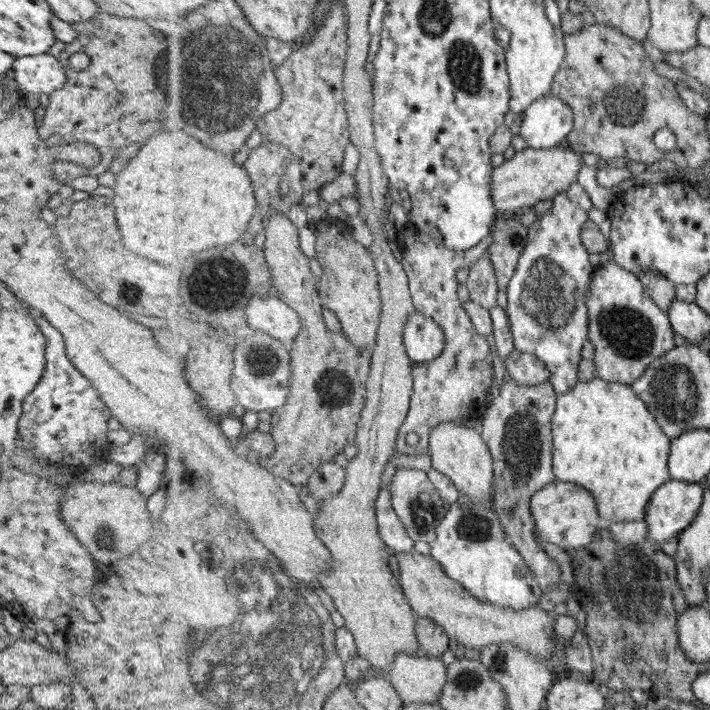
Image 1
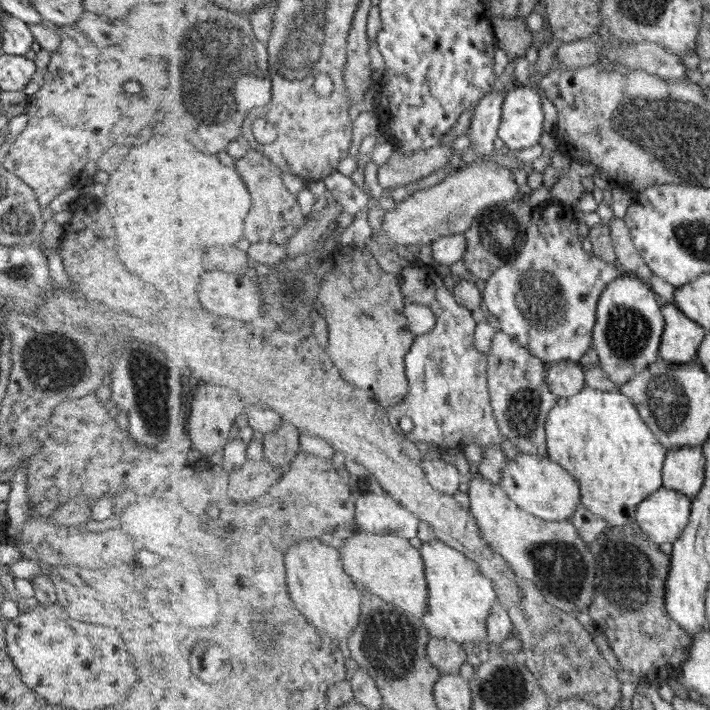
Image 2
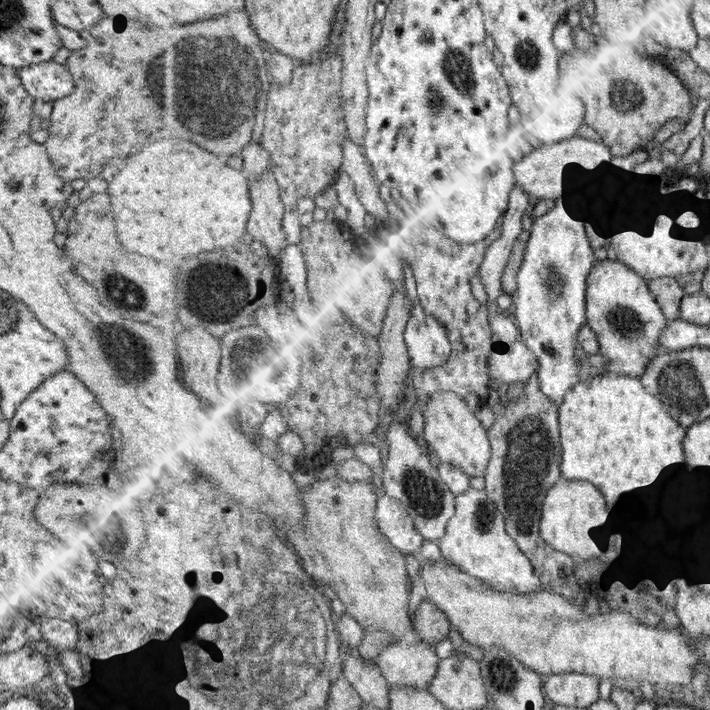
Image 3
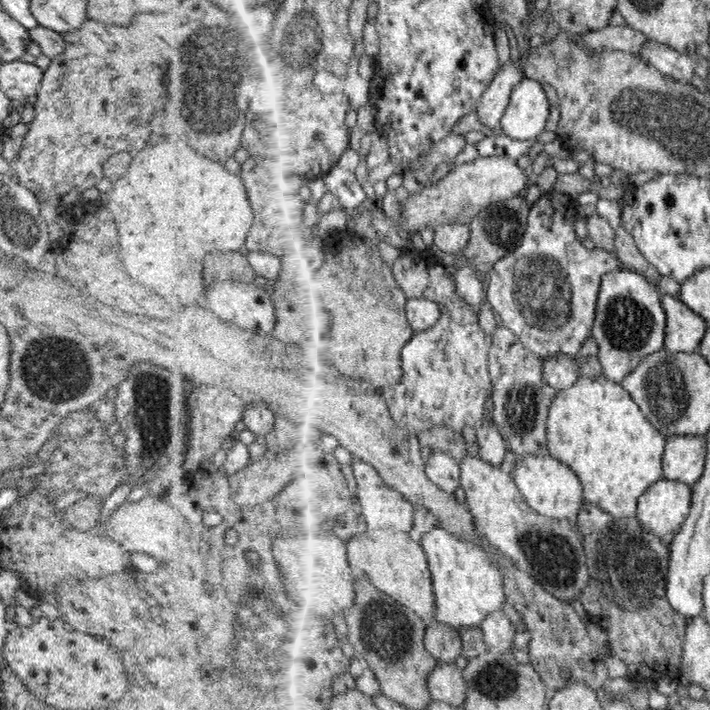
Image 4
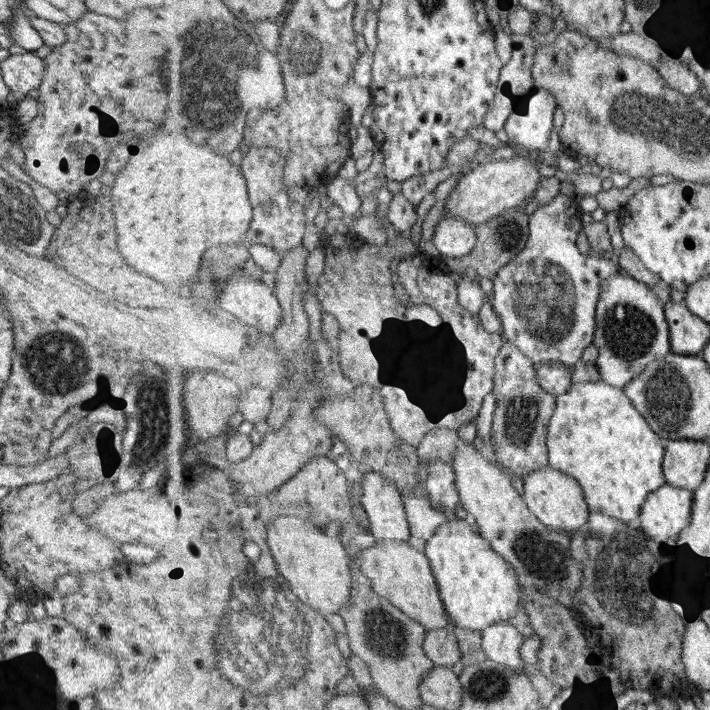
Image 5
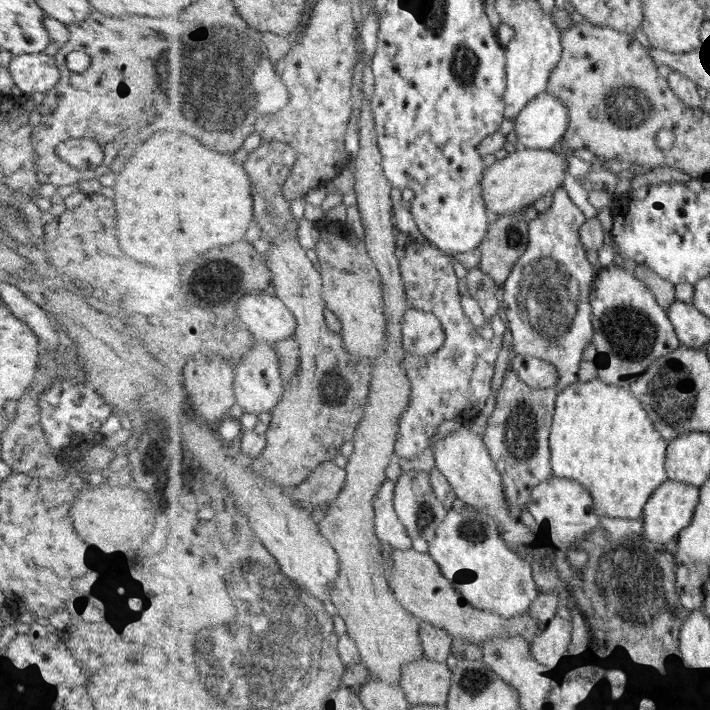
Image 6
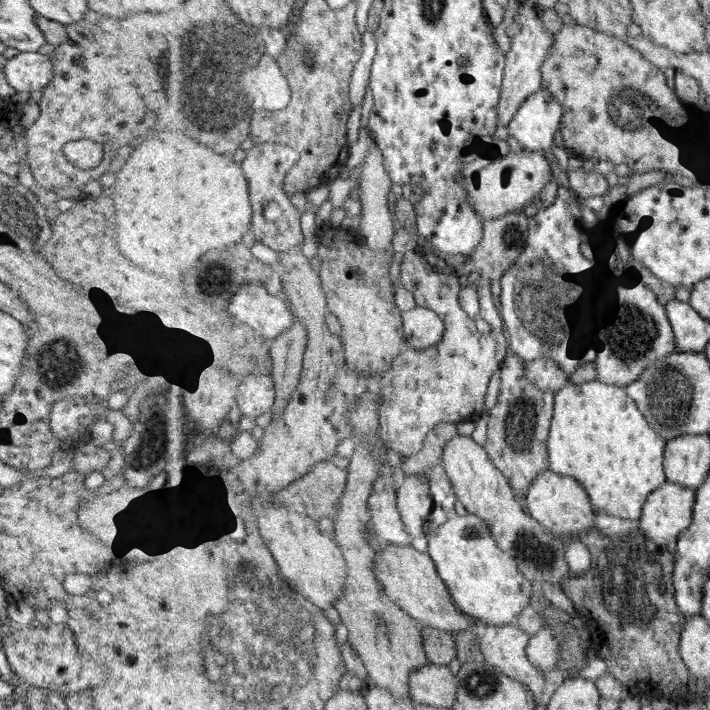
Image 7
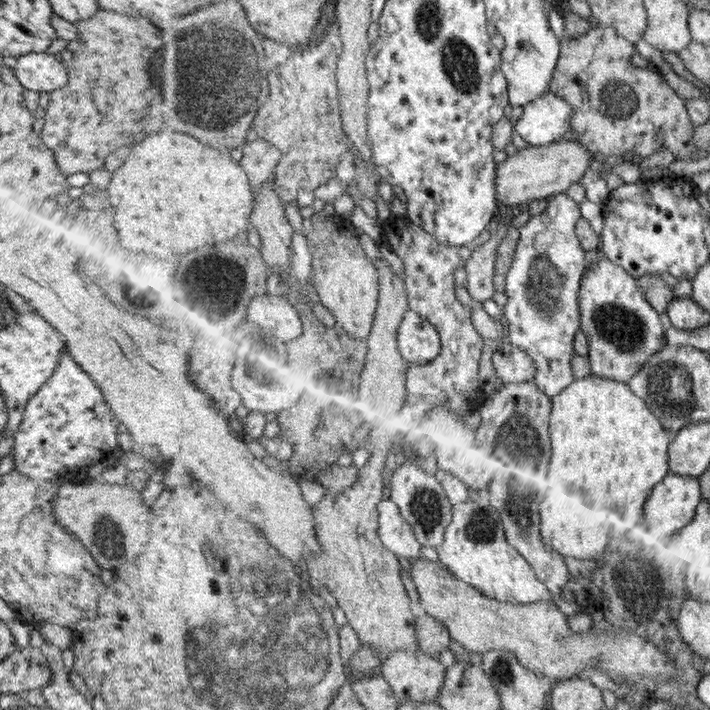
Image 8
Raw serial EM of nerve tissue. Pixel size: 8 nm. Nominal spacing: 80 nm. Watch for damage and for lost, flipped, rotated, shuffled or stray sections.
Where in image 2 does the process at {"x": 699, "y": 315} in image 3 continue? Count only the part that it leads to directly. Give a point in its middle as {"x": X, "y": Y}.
{"x": 683, "y": 340}

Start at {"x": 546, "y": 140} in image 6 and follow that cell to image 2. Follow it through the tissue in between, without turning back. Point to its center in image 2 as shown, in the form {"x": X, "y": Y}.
{"x": 523, "y": 124}

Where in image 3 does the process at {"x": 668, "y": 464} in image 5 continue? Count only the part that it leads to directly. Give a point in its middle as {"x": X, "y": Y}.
{"x": 709, "y": 444}

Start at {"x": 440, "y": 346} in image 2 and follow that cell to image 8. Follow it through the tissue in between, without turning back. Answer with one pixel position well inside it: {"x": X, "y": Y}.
{"x": 452, "y": 379}

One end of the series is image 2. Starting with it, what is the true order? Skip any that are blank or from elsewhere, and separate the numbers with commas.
2, 4, 5, 7, 6, 1, 8, 3

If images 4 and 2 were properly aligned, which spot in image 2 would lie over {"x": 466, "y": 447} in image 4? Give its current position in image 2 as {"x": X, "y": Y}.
{"x": 467, "y": 454}

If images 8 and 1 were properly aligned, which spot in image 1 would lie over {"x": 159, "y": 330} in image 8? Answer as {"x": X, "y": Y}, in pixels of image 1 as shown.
{"x": 154, "y": 328}

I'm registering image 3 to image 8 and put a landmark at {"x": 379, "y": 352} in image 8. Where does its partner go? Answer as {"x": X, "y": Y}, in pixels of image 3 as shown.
{"x": 389, "y": 349}

